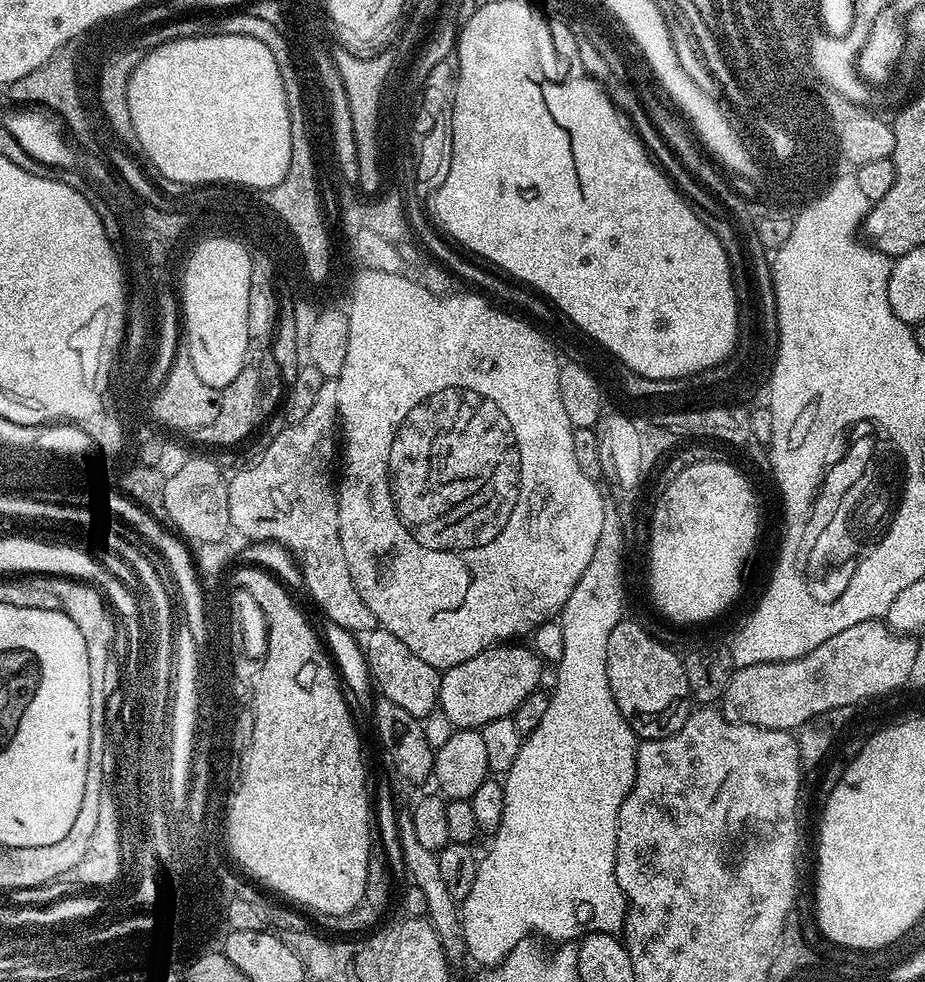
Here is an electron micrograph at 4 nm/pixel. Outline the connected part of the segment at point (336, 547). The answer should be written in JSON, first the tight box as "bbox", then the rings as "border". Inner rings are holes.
{"bbox":[228,378,378,634],"border":[[[332,378],[325,379],[322,390],[318,390],[318,398],[314,401],[314,406],[310,406],[310,414],[306,414],[306,418],[302,418],[298,422],[281,427],[275,437],[269,439],[267,443],[268,449],[249,466],[245,472],[240,472],[236,477],[231,477],[228,480],[228,521],[229,525],[236,529],[244,536],[248,537],[249,541],[257,542],[275,542],[285,547],[292,555],[296,563],[298,563],[303,578],[305,591],[308,590],[313,600],[318,604],[319,608],[326,614],[325,619],[329,622],[334,622],[338,626],[342,626],[347,630],[351,630],[354,634],[367,634],[372,632],[378,625],[374,614],[370,608],[362,601],[361,595],[358,594],[357,588],[354,586],[353,578],[350,576],[350,568],[346,563],[346,554],[343,553],[342,542],[340,536],[340,523],[338,522],[339,493],[338,493],[338,476],[337,473],[332,473],[332,463],[337,463],[338,460],[338,413],[336,411],[336,380]]]}

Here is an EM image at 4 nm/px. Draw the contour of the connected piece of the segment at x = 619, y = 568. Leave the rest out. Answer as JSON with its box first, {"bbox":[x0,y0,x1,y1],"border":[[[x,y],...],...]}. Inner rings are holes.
{"bbox":[460,498,638,966],"border":[[[612,498],[604,501],[604,517],[602,518],[602,534],[598,534],[598,546],[594,546],[594,558],[590,558],[590,566],[578,578],[578,586],[574,586],[574,594],[566,598],[564,611],[560,613],[558,622],[562,626],[562,658],[558,661],[560,668],[556,672],[556,689],[551,689],[546,715],[542,722],[538,722],[538,730],[534,730],[528,736],[523,737],[518,758],[514,758],[514,766],[503,777],[504,786],[504,809],[502,810],[502,826],[491,837],[492,845],[488,853],[479,857],[478,878],[474,878],[474,890],[466,894],[466,898],[460,904],[460,921],[462,922],[462,934],[468,947],[468,956],[474,958],[480,966],[495,966],[502,963],[510,950],[518,946],[522,941],[529,939],[537,932],[552,942],[564,942],[569,938],[580,938],[590,932],[619,933],[624,927],[626,915],[626,901],[624,892],[616,881],[616,827],[618,826],[618,810],[622,802],[630,794],[634,786],[634,774],[636,773],[636,749],[638,737],[626,722],[626,718],[618,710],[618,702],[614,702],[614,694],[610,694],[610,682],[606,678],[606,641],[610,638],[610,630],[618,626],[618,622],[625,619],[624,612],[624,528],[622,517],[617,501]]]}

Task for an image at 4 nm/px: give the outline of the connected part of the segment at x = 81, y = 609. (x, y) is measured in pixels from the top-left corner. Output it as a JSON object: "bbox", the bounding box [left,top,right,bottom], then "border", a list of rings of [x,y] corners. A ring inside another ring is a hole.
{"bbox":[36,575,120,732],"border":[[[37,575],[36,578],[42,588],[54,594],[59,604],[59,611],[75,619],[75,624],[82,632],[83,640],[86,641],[86,652],[87,657],[90,658],[90,664],[104,664],[104,668],[90,668],[90,708],[92,709],[93,731],[103,732],[104,704],[107,703],[108,695],[112,695],[114,678],[120,670],[116,661],[118,655],[118,649],[116,649],[117,617],[110,611],[104,596],[91,583],[68,577],[53,579],[46,575]]]}

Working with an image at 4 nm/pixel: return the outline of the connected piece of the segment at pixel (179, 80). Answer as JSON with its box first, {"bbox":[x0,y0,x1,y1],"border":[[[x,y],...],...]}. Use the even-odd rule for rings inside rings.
{"bbox":[132,34,291,186],"border":[[[245,34],[186,37],[160,45],[160,52],[156,52],[156,56],[152,56],[152,60],[148,60],[148,64],[144,64],[144,68],[140,68],[140,72],[136,72],[136,80],[132,80],[132,116],[136,116],[136,126],[140,128],[140,140],[144,140],[144,148],[148,148],[148,152],[152,152],[152,160],[156,160],[156,164],[160,164],[160,168],[168,176],[176,176],[176,180],[224,176],[230,178],[232,182],[270,186],[281,181],[282,178],[286,178],[287,167],[290,166],[291,136],[290,110],[287,108],[282,74],[279,73],[271,50],[262,42]]]}

